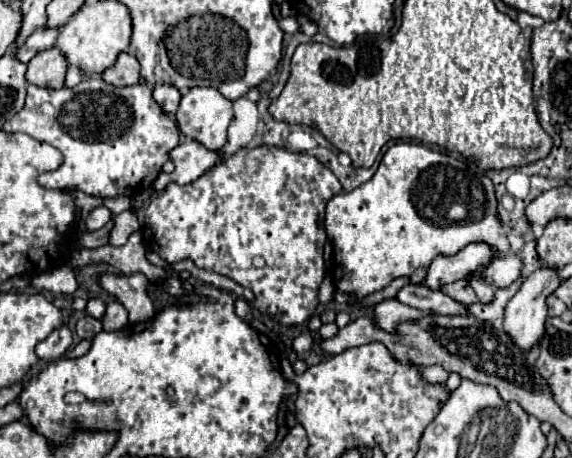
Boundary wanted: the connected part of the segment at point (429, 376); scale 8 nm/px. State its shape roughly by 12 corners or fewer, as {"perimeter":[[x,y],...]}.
{"perimeter":[[422,367],[420,375],[432,385],[444,383],[448,371],[442,367]]}

